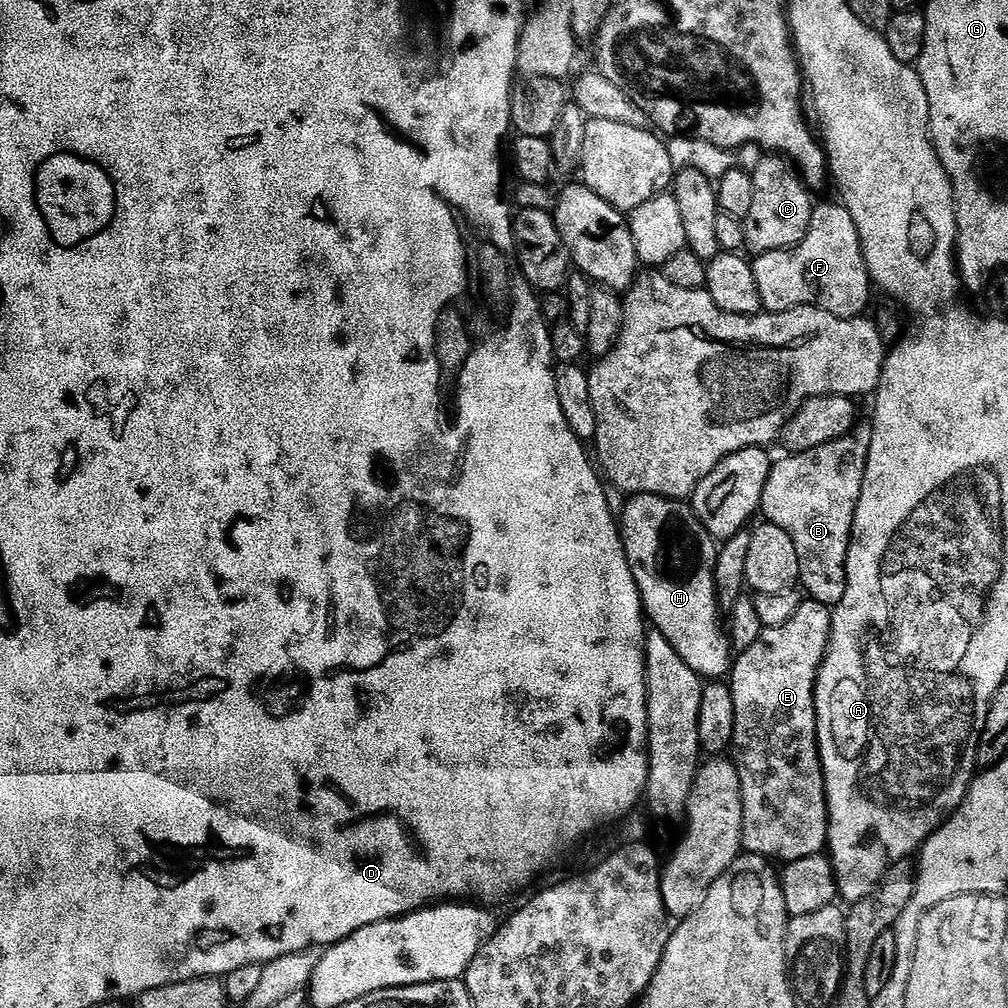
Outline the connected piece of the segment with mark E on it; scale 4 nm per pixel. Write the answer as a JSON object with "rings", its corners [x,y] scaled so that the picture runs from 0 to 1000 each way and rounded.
{"rings":[[[802,593],[790,602],[790,607],[776,621],[758,623],[752,635],[739,647],[729,652],[724,668],[724,682],[728,692],[728,732],[725,745],[730,746],[728,757],[734,773],[736,804],[738,805],[738,822],[736,823],[736,841],[739,846],[757,849],[763,855],[785,855],[814,848],[821,836],[821,798],[817,793],[817,767],[813,761],[813,748],[810,741],[810,671],[813,667],[813,658],[821,646],[821,632],[825,628],[825,607],[822,600],[813,599]]]}

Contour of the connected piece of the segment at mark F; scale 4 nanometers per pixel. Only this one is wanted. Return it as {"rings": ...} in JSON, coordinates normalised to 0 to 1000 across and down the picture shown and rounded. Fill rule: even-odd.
{"rings":[[[811,201],[806,208],[800,236],[780,250],[756,250],[745,259],[754,301],[763,310],[785,306],[814,306],[828,313],[847,317],[858,313],[857,305],[867,283],[857,259],[853,233],[836,201]]]}

